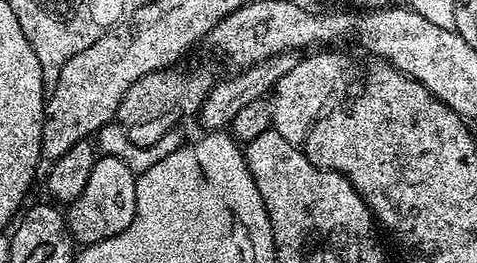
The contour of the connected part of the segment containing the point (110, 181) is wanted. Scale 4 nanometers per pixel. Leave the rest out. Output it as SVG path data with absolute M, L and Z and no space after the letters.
M99 154L88 176L88 185L84 185L84 193L68 207L68 226L75 244L99 243L108 237L116 237L116 233L124 233L124 229L132 225L136 213L137 184L136 172L120 157Z

